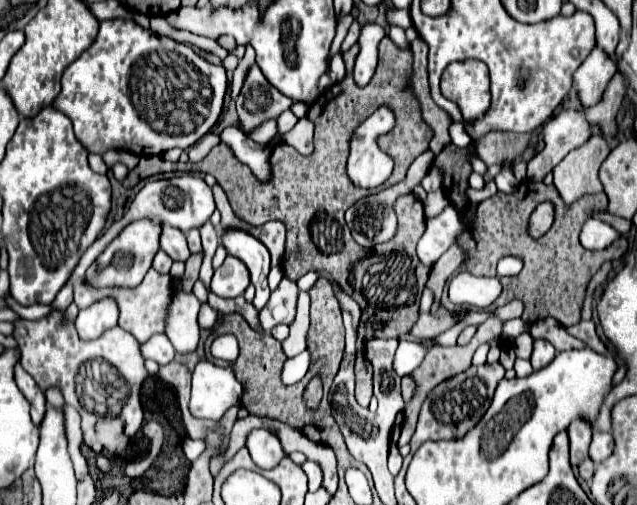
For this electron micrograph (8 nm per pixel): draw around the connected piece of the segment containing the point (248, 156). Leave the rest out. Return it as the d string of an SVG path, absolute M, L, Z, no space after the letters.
M228 126L220 134L220 138L228 146L232 146L236 158L240 162L244 162L260 182L270 180L270 176L272 176L272 164L270 164L272 148L270 146L260 146L260 144L252 142L242 132L238 132L238 128L234 128L234 126Z

